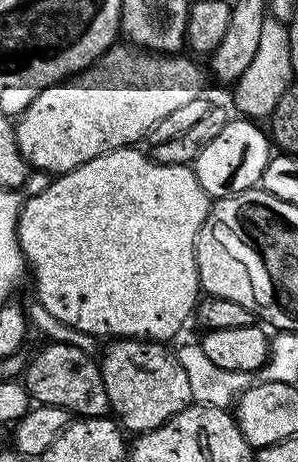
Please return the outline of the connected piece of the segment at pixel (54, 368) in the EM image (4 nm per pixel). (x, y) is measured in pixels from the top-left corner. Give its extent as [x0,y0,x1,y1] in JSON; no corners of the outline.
[23,340,110,418]

